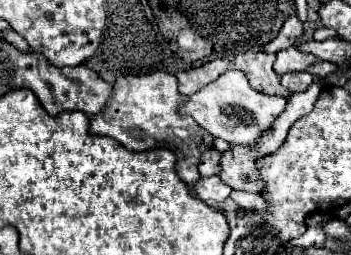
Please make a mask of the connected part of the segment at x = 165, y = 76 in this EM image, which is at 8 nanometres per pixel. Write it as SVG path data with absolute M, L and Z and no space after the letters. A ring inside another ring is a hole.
M156 71L150 75L126 75L114 83L114 95L106 109L90 119L90 129L94 135L106 135L122 143L128 151L144 151L152 147L166 147L176 153L176 171L180 179L194 187L200 181L198 161L204 149L212 147L214 137L208 135L192 117L180 115L178 107L188 101L188 97L178 93L178 79L172 73ZM132 131L142 131L144 139L136 139Z

